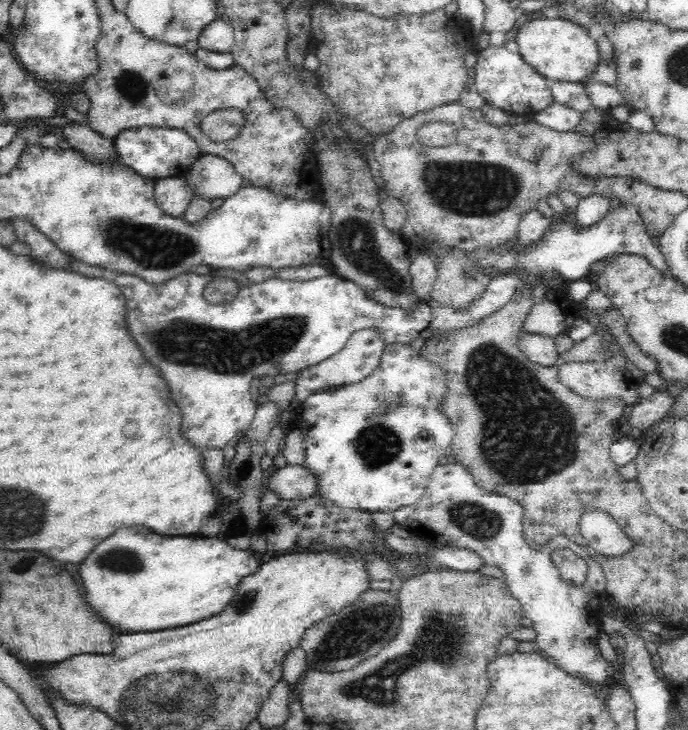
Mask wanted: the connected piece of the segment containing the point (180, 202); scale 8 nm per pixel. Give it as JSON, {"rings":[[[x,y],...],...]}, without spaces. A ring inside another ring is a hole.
{"rings":[[[168,176],[155,182],[156,204],[171,216],[184,217],[184,212],[192,200],[193,191],[184,177]]]}

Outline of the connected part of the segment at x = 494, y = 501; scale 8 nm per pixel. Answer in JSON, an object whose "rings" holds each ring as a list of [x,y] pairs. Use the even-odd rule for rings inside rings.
{"rings":[[[446,463],[434,468],[429,478],[428,488],[420,497],[420,500],[410,506],[403,506],[394,510],[392,515],[395,520],[395,529],[406,533],[418,534],[420,537],[430,538],[440,544],[467,548],[477,552],[481,560],[487,565],[498,566],[504,572],[505,583],[513,594],[513,599],[520,602],[524,609],[525,617],[532,621],[532,629],[538,634],[536,640],[538,652],[552,662],[554,666],[562,669],[564,673],[575,678],[583,678],[589,684],[598,688],[619,673],[617,665],[608,663],[602,656],[598,646],[598,634],[602,630],[602,605],[606,598],[606,586],[604,575],[598,563],[588,554],[585,547],[572,543],[569,538],[558,534],[550,539],[541,550],[534,550],[525,539],[523,525],[523,508],[518,500],[512,500],[509,496],[502,496],[487,492],[483,487],[478,487],[472,473],[460,463]],[[560,547],[572,549],[580,558],[586,561],[586,580],[580,587],[570,587],[561,577],[560,571],[552,562],[552,554]]]}

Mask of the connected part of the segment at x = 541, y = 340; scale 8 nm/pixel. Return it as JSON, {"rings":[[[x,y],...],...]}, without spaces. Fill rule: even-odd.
{"rings":[[[523,333],[517,347],[528,360],[541,367],[552,366],[559,357],[553,338],[541,334]]]}

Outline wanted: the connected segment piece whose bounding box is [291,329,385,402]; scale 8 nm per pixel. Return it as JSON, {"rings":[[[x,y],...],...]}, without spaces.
{"rings":[[[360,329],[353,333],[348,339],[346,346],[328,358],[314,366],[306,367],[296,375],[291,375],[295,379],[295,398],[302,402],[304,398],[314,395],[316,392],[324,391],[331,387],[343,385],[354,385],[374,372],[380,362],[384,350],[384,340],[380,337],[380,331],[374,329]]]}

